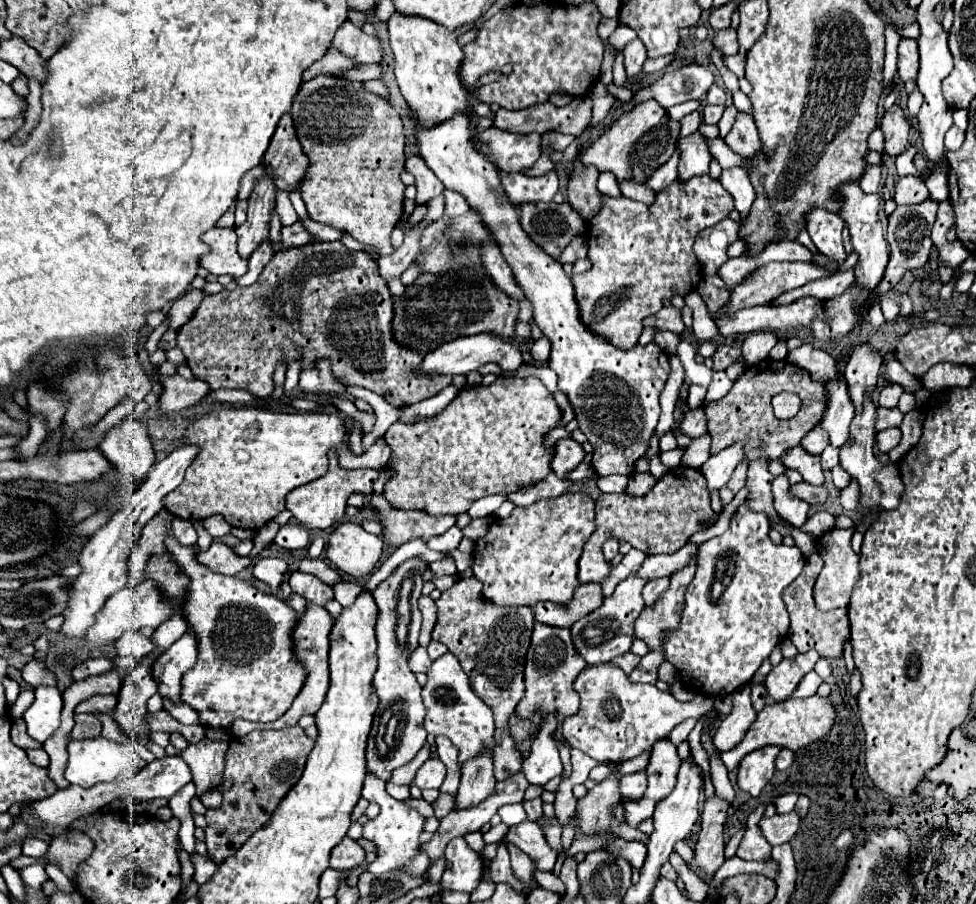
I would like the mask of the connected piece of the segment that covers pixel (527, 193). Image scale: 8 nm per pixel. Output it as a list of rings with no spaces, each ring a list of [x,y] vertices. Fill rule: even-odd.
[[[555,171],[541,177],[529,177],[525,173],[499,173],[499,177],[509,203],[515,207],[521,207],[525,201],[551,201],[559,191]]]

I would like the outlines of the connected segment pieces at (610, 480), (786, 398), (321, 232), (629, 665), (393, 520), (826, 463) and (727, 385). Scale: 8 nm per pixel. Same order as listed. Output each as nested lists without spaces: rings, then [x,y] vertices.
[[[609,475],[609,477],[599,477],[597,479],[597,487],[603,493],[625,493],[627,491],[627,477],[619,477],[619,475]]]
[[[779,393],[773,397],[773,413],[777,419],[789,419],[801,407],[801,399],[795,393]]]
[[[301,219],[301,223],[317,241],[339,241],[341,239],[341,231],[337,231],[337,229],[329,227],[329,225],[315,223],[311,219]]]
[[[631,651],[629,653],[623,653],[621,657],[615,657],[613,661],[611,661],[613,665],[617,665],[619,669],[623,669],[627,675],[637,667],[637,663],[639,663],[639,657],[637,655],[633,655]]]
[[[373,495],[371,505],[379,511],[381,523],[385,529],[385,541],[389,545],[401,545],[413,537],[429,539],[433,535],[445,533],[449,527],[457,523],[457,517],[431,517],[429,513],[421,511],[399,511],[393,509],[383,495]]]
[[[831,445],[821,453],[821,465],[823,465],[825,471],[831,471],[839,463],[839,457],[837,455],[839,455],[839,449],[837,447],[831,447]]]
[[[715,371],[713,381],[711,381],[711,385],[709,385],[709,391],[707,391],[707,397],[705,397],[705,403],[717,401],[717,399],[721,399],[723,395],[727,395],[729,389],[731,389],[731,385],[733,385],[733,381],[727,377],[725,371]]]

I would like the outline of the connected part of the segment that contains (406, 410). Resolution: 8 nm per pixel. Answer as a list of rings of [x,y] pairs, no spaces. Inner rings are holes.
[[[447,385],[437,397],[425,399],[425,401],[421,401],[421,403],[417,403],[417,405],[411,405],[411,407],[401,407],[401,409],[399,409],[399,411],[401,411],[401,419],[407,417],[407,421],[409,421],[409,417],[411,417],[411,421],[413,421],[413,419],[417,419],[417,417],[421,419],[421,417],[427,417],[427,415],[441,413],[457,393],[459,393],[459,389],[457,389],[455,385]]]

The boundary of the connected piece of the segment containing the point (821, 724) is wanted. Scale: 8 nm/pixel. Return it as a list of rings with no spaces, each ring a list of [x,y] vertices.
[[[811,695],[807,699],[785,699],[781,703],[765,705],[763,711],[757,713],[757,719],[751,723],[745,739],[731,751],[721,753],[721,759],[729,771],[735,771],[737,765],[741,763],[741,757],[765,745],[779,745],[779,747],[797,751],[799,747],[805,747],[817,739],[823,739],[831,731],[833,721],[835,721],[835,711],[831,707],[831,701],[819,695]]]

